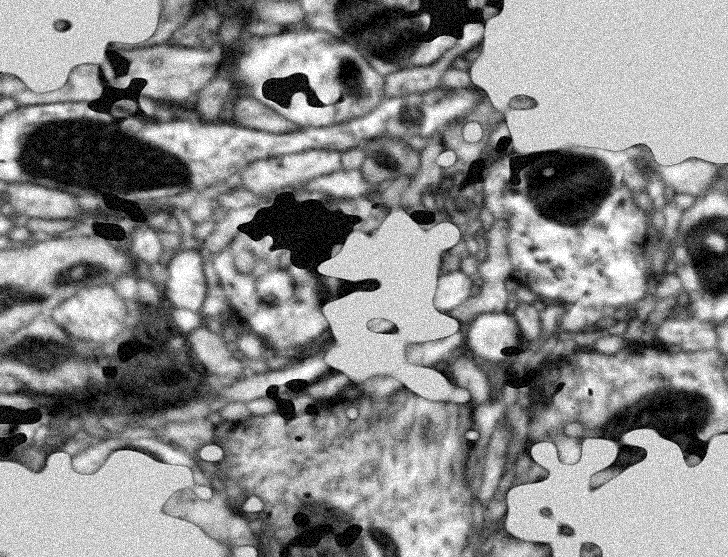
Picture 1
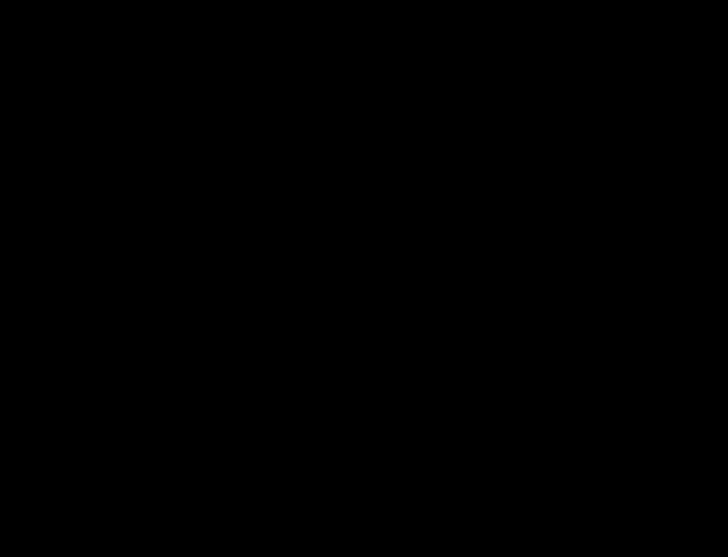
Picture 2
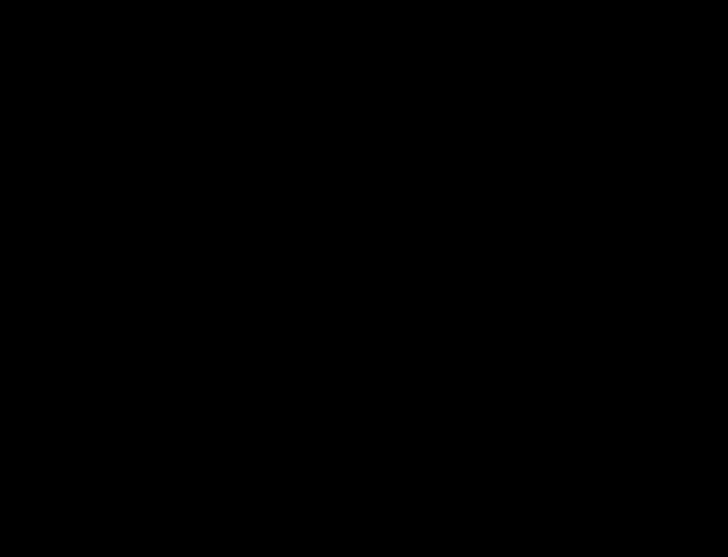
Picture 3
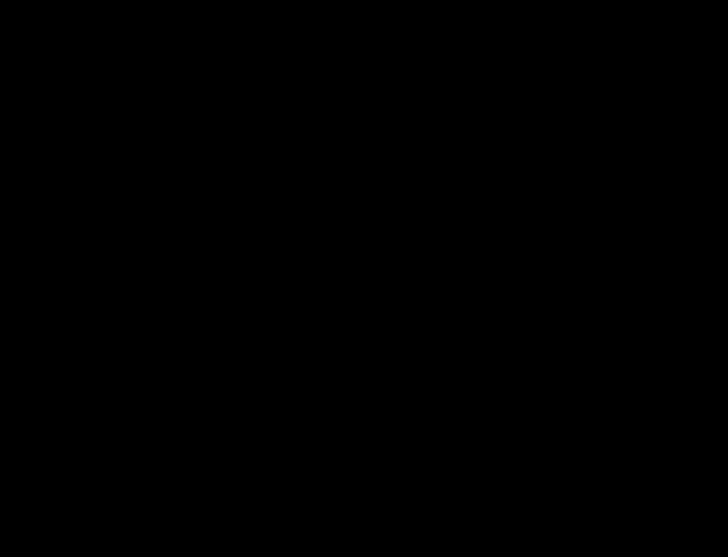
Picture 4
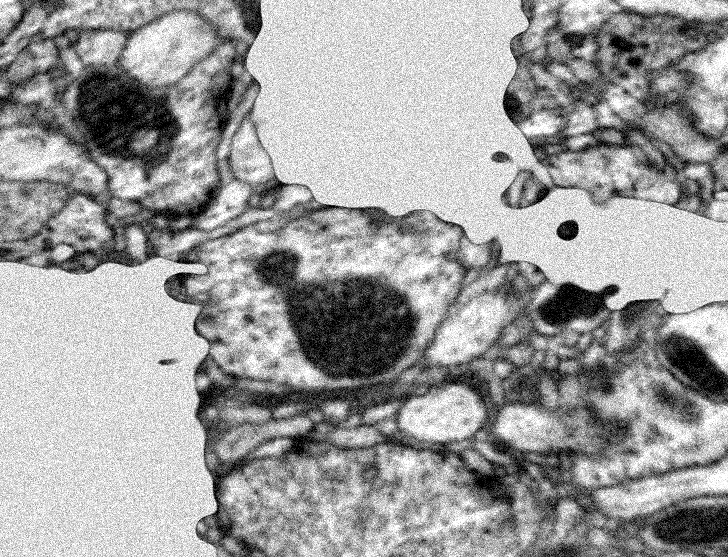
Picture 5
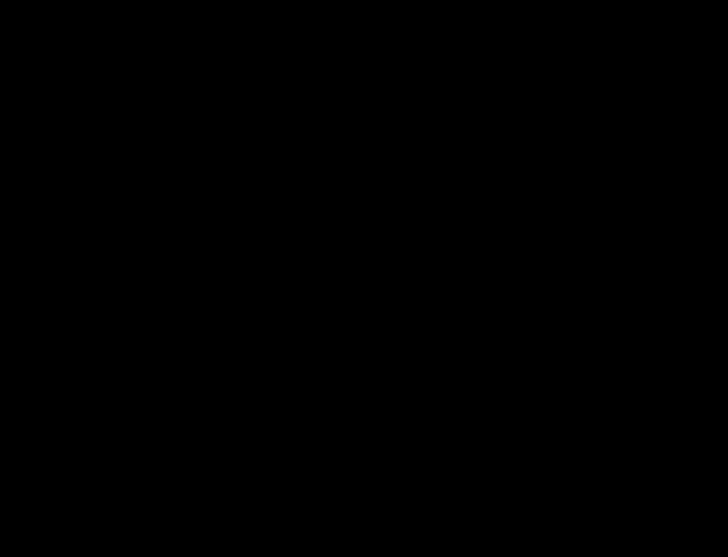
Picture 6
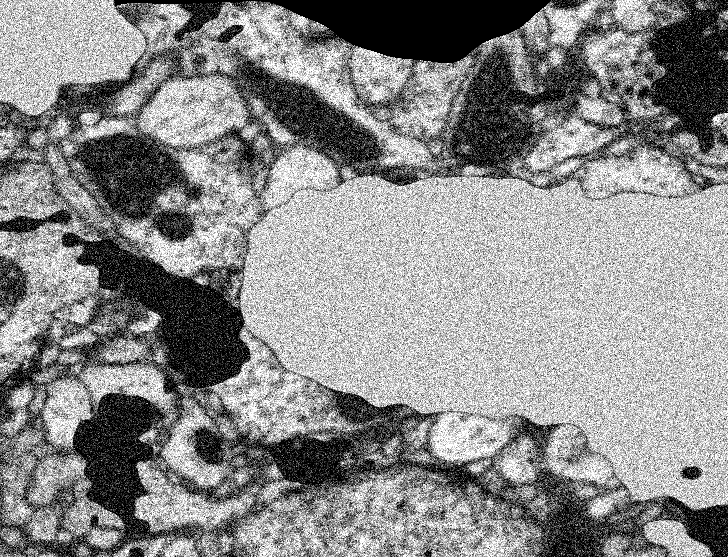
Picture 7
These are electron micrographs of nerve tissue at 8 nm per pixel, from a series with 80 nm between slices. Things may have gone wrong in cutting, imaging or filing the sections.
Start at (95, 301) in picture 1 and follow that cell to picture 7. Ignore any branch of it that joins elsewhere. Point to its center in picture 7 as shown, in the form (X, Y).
(67, 419)

